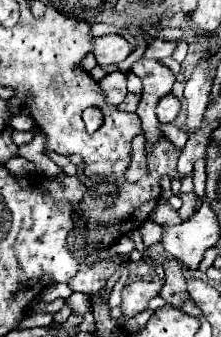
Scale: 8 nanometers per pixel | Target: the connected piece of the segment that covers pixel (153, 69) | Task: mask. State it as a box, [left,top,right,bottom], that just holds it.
[131,60,175,146]

